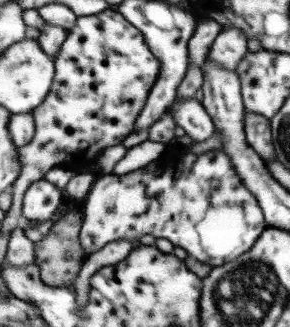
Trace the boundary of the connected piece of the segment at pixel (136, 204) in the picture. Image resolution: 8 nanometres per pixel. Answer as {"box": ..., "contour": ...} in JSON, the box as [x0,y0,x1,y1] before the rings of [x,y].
{"box":[81,147,269,268],"contour":[[[193,147],[179,152],[181,160],[176,165],[170,169],[160,167],[166,173],[139,169],[123,176],[97,176],[81,205],[84,214],[81,245],[87,256],[113,240],[135,243],[147,234],[166,238],[200,262],[211,264],[211,268],[233,262],[253,248],[269,228],[268,223],[259,199],[237,173],[228,152],[222,148],[194,154]]]}

